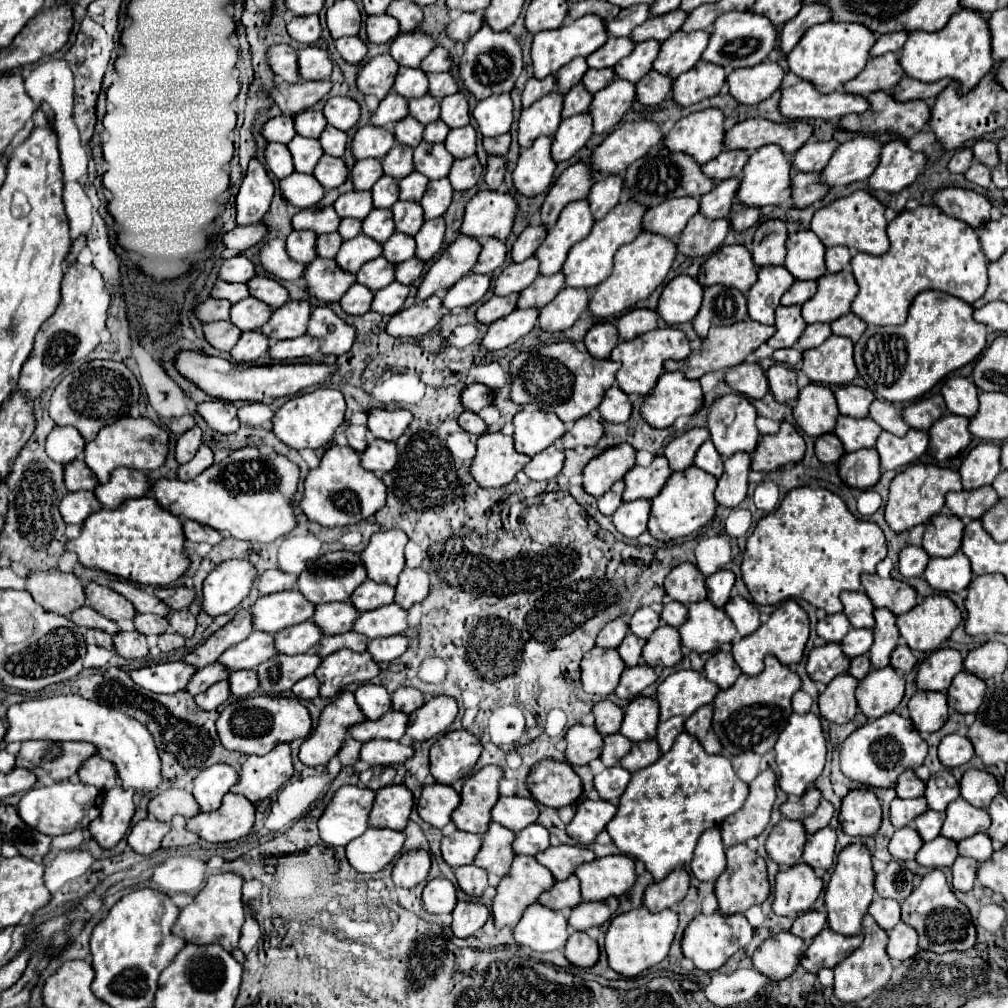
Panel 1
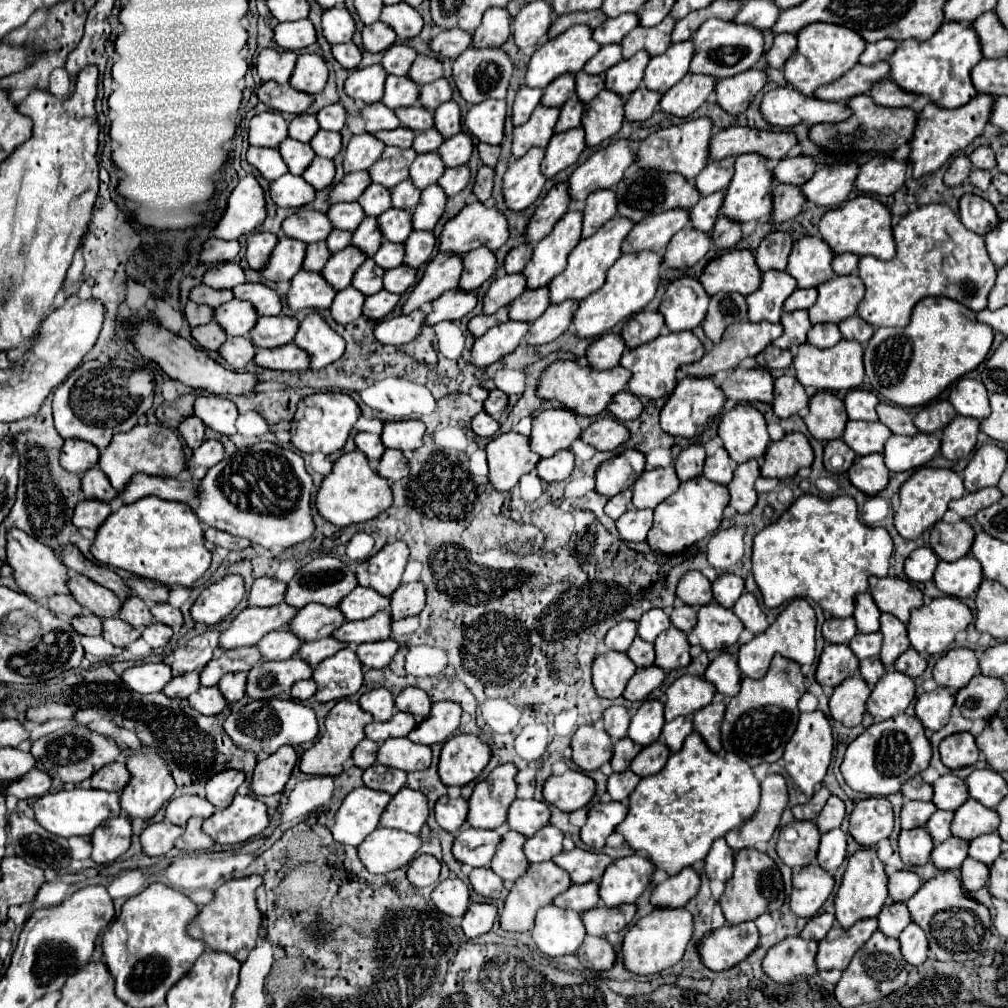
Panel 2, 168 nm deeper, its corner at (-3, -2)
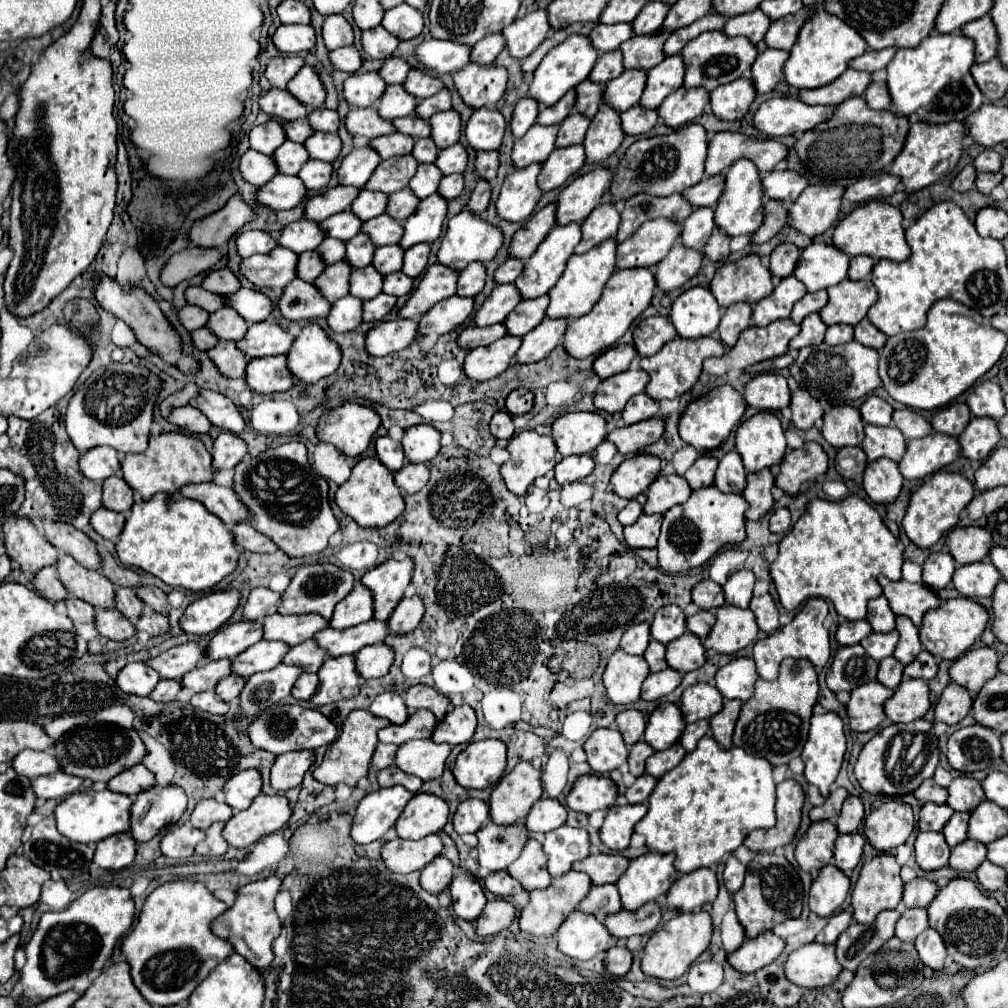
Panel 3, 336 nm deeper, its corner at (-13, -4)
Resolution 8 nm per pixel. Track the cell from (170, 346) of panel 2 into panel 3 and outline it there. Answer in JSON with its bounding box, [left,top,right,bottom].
[95,276,197,372]

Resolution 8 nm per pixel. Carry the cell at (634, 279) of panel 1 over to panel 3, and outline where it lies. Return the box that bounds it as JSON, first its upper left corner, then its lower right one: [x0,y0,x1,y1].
[563,268,655,358]

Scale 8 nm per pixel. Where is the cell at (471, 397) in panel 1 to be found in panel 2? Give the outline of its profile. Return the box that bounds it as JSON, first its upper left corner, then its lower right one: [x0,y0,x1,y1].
[483,390,507,416]

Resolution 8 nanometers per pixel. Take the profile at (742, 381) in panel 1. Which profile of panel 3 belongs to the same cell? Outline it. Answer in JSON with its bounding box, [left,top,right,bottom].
[743,374,791,410]

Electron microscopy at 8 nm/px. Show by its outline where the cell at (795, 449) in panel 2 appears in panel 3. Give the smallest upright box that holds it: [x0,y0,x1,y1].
[775,442,827,496]

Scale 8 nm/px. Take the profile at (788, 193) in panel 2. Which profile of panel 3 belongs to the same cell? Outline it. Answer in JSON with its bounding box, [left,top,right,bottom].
[751,200,787,244]

